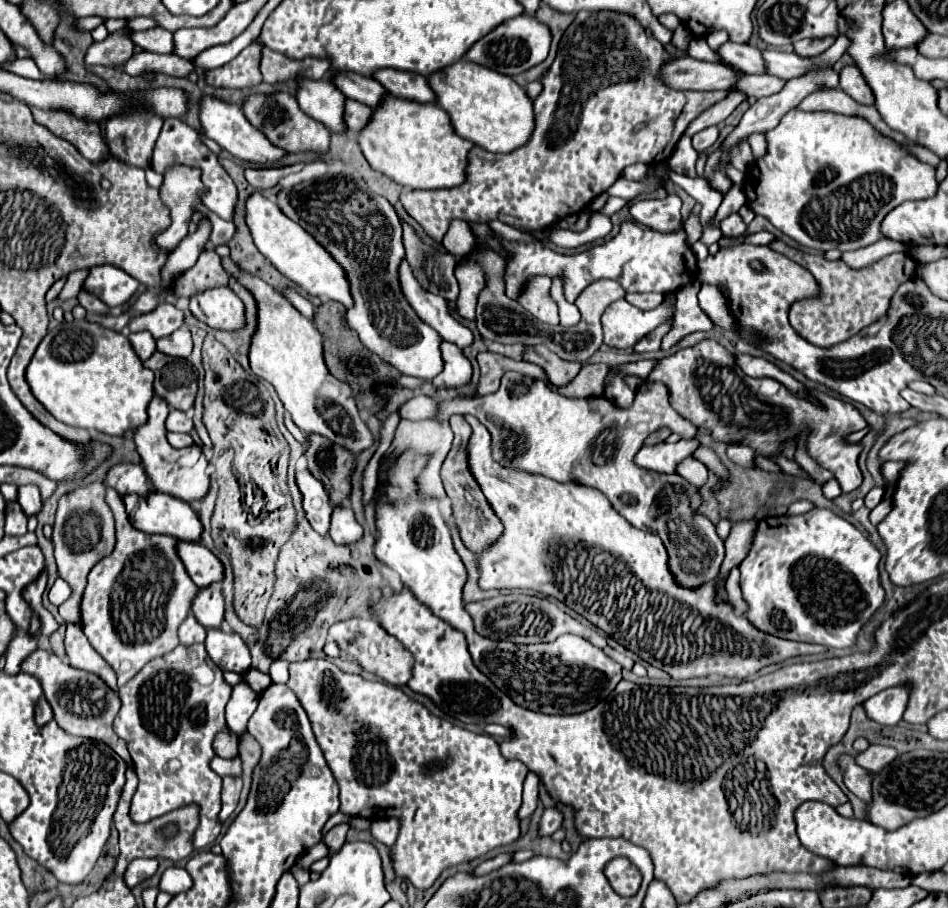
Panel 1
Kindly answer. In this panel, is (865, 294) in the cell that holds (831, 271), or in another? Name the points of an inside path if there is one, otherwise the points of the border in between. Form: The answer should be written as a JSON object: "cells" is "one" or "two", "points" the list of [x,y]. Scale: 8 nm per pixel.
{"cells":"one","points":[[851,278]]}

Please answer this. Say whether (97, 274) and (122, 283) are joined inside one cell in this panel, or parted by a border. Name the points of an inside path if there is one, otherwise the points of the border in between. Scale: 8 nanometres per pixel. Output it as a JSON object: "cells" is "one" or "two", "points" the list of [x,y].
{"cells":"one","points":[[101,269]]}

